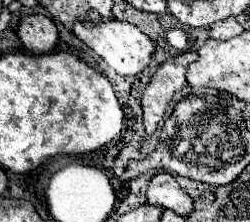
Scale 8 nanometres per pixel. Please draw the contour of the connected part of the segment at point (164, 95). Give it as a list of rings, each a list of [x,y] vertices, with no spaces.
[[[186,51],[158,67],[152,81],[148,83],[144,95],[142,95],[142,109],[144,109],[144,127],[146,135],[154,135],[158,129],[158,123],[164,119],[166,107],[174,99],[178,91],[186,85],[186,71],[188,65],[198,59],[198,53]]]

